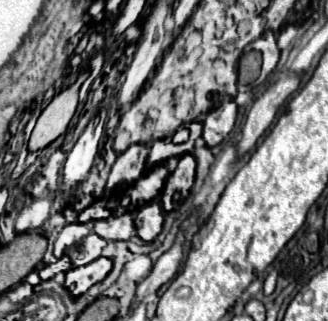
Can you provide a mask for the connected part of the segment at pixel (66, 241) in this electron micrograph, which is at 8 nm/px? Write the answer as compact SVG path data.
M72 222L72 224L66 224L66 226L62 228L62 232L60 232L60 236L58 236L56 242L54 242L54 256L60 258L60 256L62 256L64 252L68 252L70 248L78 246L80 240L82 240L86 234L92 232L92 230L90 230L92 224L94 224L94 222L86 222L86 224Z

